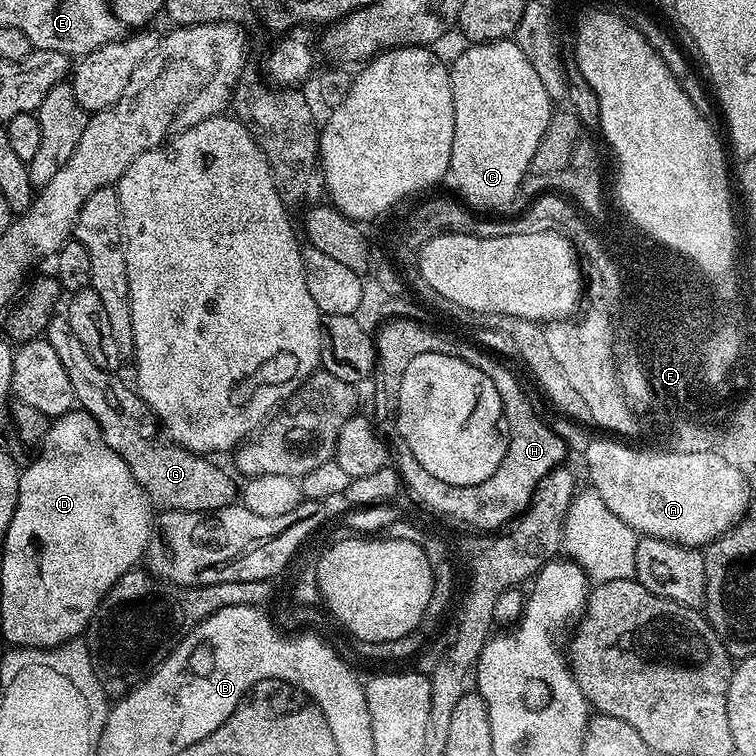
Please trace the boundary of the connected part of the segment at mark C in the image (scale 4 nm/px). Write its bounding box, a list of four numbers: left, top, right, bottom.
[450,39,554,209]

